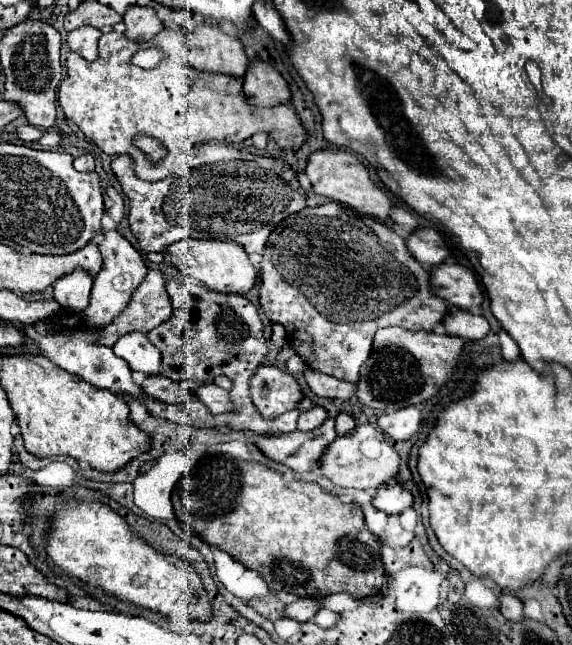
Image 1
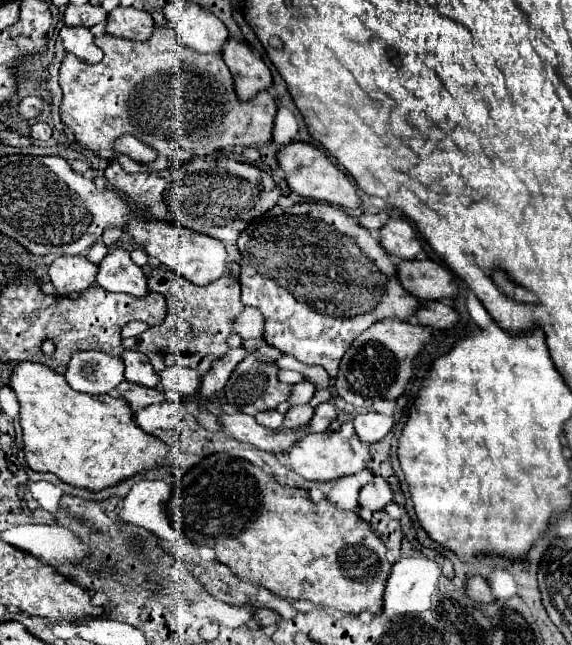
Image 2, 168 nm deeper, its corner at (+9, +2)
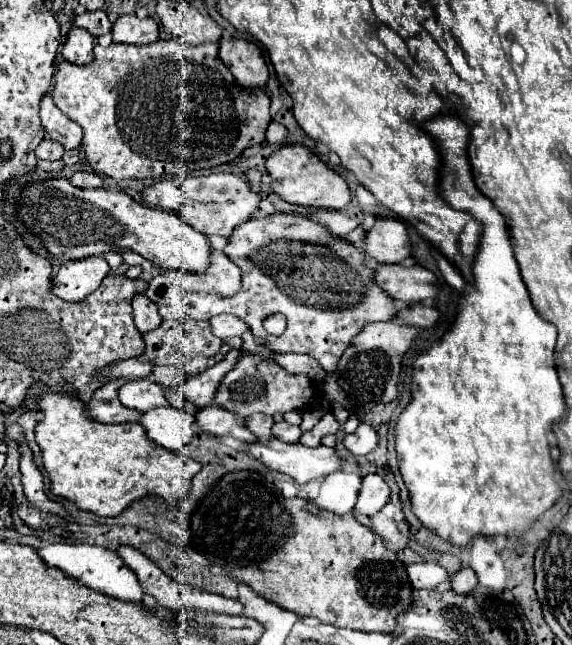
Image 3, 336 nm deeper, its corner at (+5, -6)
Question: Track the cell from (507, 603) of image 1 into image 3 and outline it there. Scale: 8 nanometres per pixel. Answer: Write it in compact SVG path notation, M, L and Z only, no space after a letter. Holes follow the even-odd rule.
M459 568L449 578L449 582L451 582L451 590L453 592L457 592L457 594L469 594L475 588L475 584L477 584L477 576L475 576L475 572L471 568Z

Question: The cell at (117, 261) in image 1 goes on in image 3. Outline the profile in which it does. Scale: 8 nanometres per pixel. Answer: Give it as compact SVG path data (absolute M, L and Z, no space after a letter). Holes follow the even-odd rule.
M137 294L133 300L133 318L135 318L135 326L141 334L147 334L155 328L159 328L159 324L163 322L157 306L145 296L145 294Z

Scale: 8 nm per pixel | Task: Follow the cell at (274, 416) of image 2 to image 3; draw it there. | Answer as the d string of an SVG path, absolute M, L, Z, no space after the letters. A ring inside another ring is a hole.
M255 414L245 418L247 428L253 432L253 436L257 440L269 440L271 438L271 426L273 426L273 418L267 414Z

